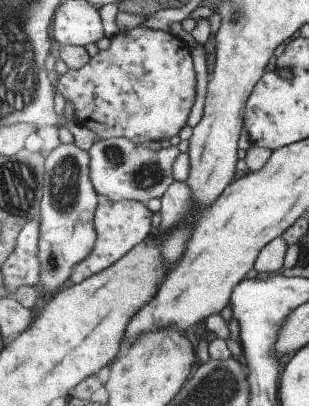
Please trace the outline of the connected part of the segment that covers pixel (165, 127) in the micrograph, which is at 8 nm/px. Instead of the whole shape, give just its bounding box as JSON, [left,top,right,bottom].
[55,25,198,146]

